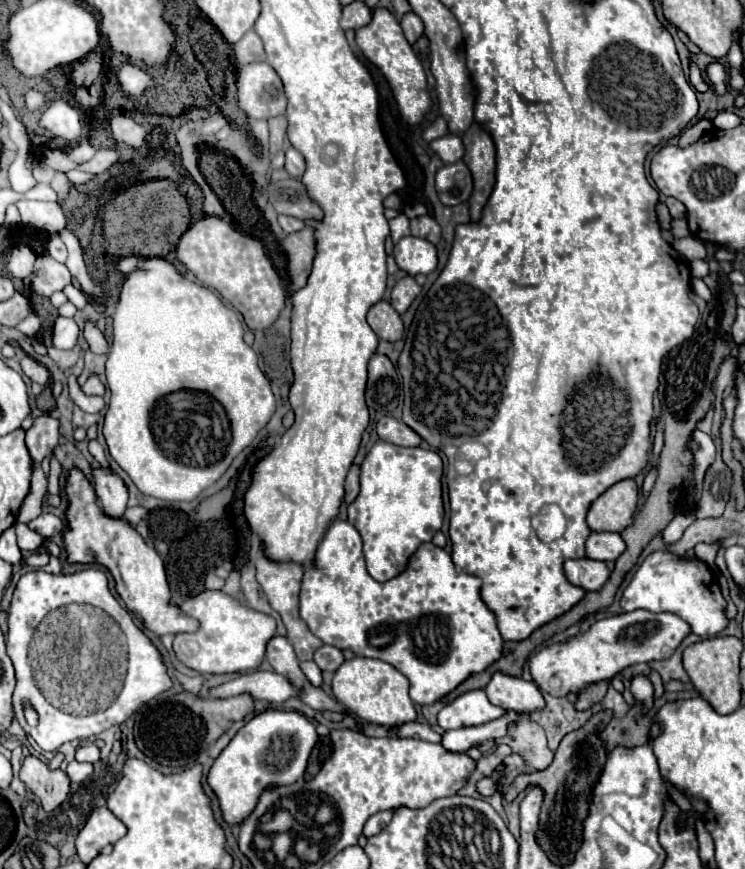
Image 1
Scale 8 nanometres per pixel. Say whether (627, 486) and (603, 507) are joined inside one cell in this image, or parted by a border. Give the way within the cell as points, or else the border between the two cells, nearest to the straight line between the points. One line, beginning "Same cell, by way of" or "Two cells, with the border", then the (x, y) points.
Same cell, by way of (604, 509)

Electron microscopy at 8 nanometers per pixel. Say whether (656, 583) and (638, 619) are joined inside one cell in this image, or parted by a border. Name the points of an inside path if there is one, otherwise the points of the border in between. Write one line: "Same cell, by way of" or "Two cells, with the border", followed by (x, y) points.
Two cells, with the border (623, 612), (644, 609), (653, 613), (674, 613), (677, 614), (677, 617), (683, 618), (688, 622), (692, 633)

